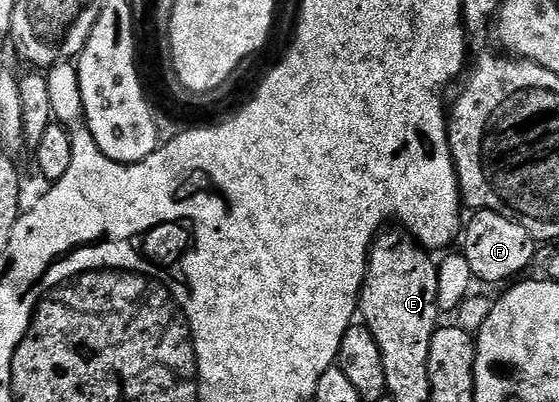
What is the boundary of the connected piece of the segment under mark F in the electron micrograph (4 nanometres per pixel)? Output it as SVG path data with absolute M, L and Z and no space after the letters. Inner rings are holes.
M481 209L472 212L470 216L471 222L468 225L466 222L461 233L461 252L465 259L469 259L469 267L473 267L476 282L499 285L502 281L510 282L523 275L518 273L523 273L530 267L537 248L537 242L531 232L521 227L521 223L517 223L514 217L506 217L504 213L497 211Z

